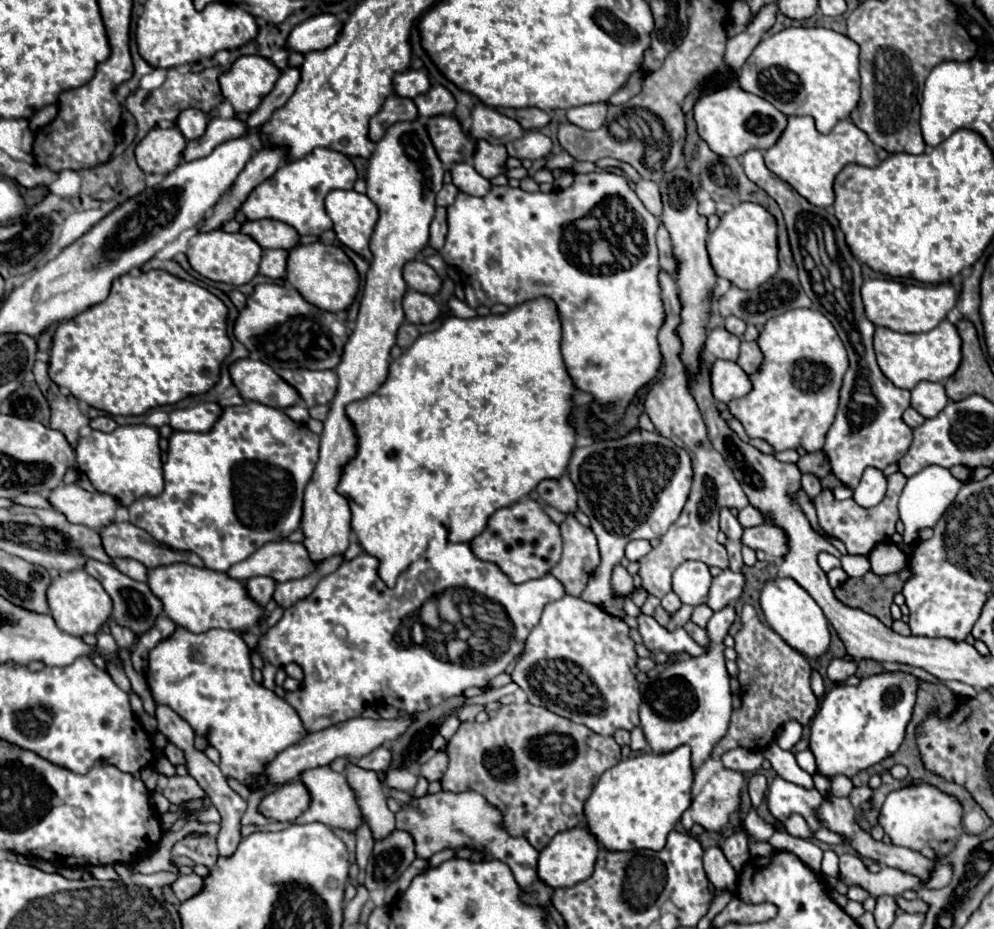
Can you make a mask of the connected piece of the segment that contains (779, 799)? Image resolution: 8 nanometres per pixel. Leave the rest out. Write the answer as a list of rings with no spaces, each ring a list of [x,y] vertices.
[[[776,777],[768,789],[768,809],[780,821],[792,813],[798,813],[808,821],[810,829],[820,829],[822,823],[814,817],[814,809],[820,803],[822,795],[816,789],[800,789],[798,785],[792,785],[780,777]]]

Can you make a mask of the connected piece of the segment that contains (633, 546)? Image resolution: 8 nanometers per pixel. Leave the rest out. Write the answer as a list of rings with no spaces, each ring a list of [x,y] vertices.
[[[630,541],[628,545],[626,545],[626,557],[630,559],[630,561],[638,561],[638,559],[642,559],[644,555],[648,555],[650,553],[650,543],[648,541]]]

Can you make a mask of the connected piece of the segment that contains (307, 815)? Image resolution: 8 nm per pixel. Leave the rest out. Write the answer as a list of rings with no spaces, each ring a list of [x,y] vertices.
[[[322,765],[316,769],[302,771],[300,783],[310,793],[310,807],[296,819],[296,823],[318,821],[318,823],[324,823],[328,827],[340,827],[340,829],[348,829],[348,831],[356,831],[356,827],[362,823],[360,809],[356,805],[356,795],[354,795],[352,787],[348,785],[348,781],[342,773],[336,773],[328,765]]]

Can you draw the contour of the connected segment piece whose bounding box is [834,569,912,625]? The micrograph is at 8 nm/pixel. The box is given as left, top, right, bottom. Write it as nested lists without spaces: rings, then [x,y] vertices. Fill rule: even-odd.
[[[910,569],[900,571],[898,575],[874,575],[872,571],[860,579],[848,579],[844,585],[834,589],[834,595],[846,607],[862,609],[874,617],[878,617],[884,625],[892,625],[892,617],[888,613],[894,595],[902,591],[904,583],[912,577]]]

